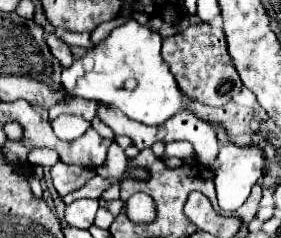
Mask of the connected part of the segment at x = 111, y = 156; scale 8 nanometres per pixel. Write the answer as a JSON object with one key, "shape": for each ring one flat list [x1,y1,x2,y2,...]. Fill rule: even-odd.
{"shape":[[112,142,112,146,108,148,108,160,106,160,106,164,100,166,96,172,98,172,100,176,120,178,122,172,124,172,124,168,126,168,126,162,128,162,128,158,126,158,124,150,122,150,116,142]]}

